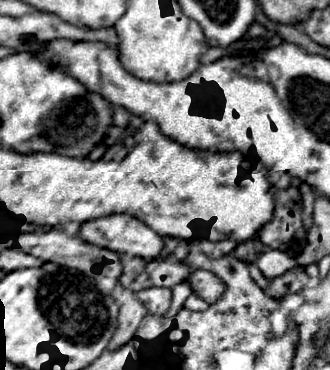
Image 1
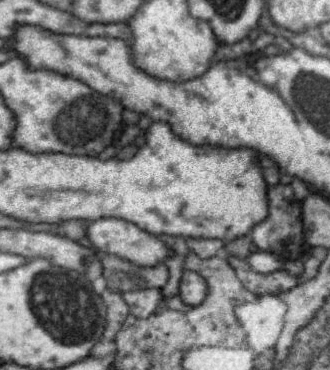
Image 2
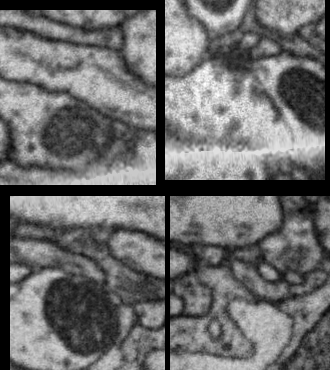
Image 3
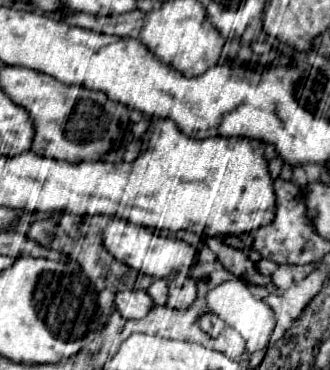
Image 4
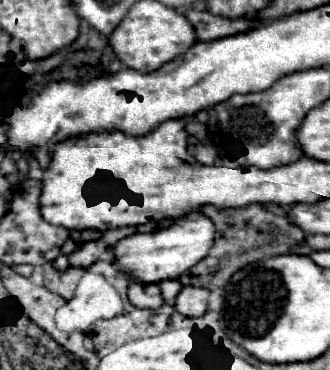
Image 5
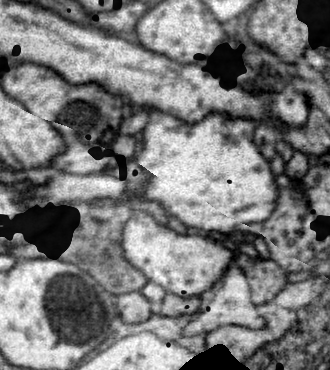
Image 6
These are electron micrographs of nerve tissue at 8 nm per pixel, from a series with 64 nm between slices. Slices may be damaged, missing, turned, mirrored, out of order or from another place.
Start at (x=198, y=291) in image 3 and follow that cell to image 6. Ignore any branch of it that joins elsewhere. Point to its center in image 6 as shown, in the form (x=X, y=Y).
(x=171, y=306)

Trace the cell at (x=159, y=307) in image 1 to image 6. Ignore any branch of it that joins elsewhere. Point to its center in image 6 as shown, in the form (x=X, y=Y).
(x=133, y=308)

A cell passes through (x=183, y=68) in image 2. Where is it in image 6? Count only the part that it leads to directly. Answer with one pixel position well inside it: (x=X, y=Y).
(x=181, y=28)

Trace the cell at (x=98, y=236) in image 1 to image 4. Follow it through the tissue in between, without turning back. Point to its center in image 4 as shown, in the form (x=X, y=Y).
(x=134, y=245)

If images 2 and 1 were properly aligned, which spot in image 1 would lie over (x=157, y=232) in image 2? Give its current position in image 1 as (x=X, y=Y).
(x=166, y=232)

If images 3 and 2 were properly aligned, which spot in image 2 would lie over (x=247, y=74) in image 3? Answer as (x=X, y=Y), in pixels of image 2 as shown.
(x=258, y=78)

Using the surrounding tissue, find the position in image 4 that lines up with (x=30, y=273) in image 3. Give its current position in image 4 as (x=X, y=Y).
(x=15, y=263)

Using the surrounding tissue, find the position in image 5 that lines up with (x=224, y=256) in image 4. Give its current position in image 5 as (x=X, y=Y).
(x=96, y=254)

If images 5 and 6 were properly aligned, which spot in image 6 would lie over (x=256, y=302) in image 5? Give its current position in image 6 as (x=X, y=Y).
(x=74, y=309)

